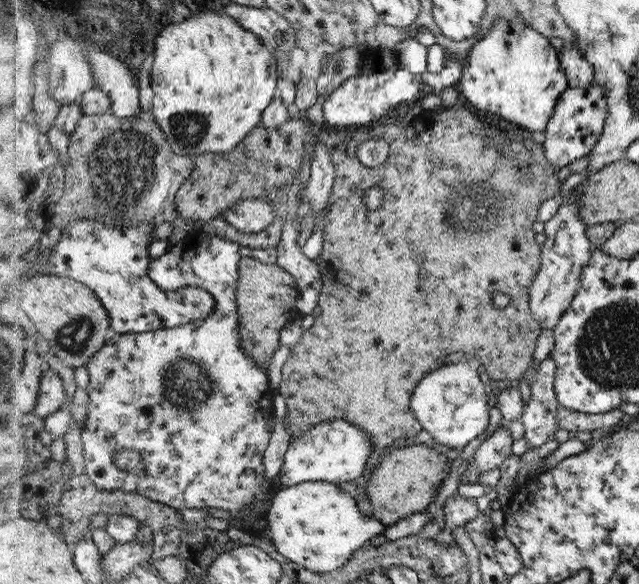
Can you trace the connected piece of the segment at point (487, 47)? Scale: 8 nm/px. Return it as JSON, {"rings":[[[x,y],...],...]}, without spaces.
{"rings":[[[501,17],[469,51],[457,89],[475,108],[493,112],[505,122],[515,122],[531,134],[546,130],[554,108],[569,88],[561,58],[557,58],[545,34],[517,22],[517,17]]]}

